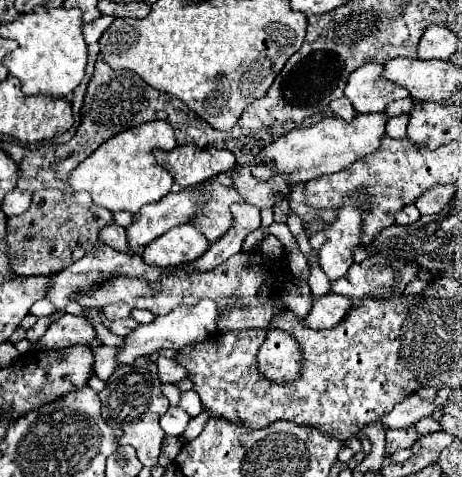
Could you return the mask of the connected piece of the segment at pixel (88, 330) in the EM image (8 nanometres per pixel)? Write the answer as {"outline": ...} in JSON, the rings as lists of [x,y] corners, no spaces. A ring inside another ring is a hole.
{"outline":[[[65,314],[65,316],[61,316],[59,322],[55,322],[47,328],[45,336],[37,342],[37,348],[59,350],[59,348],[75,346],[75,344],[89,346],[95,338],[97,338],[97,332],[87,318]]]}

